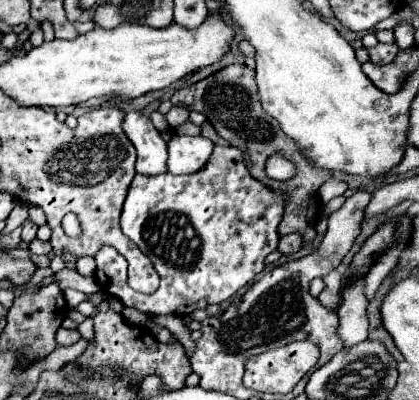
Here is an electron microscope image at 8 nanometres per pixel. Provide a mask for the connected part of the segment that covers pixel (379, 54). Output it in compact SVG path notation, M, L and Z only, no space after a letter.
M377 44L373 48L367 48L367 52L369 52L373 64L389 64L397 56L399 48L397 48L397 44Z

